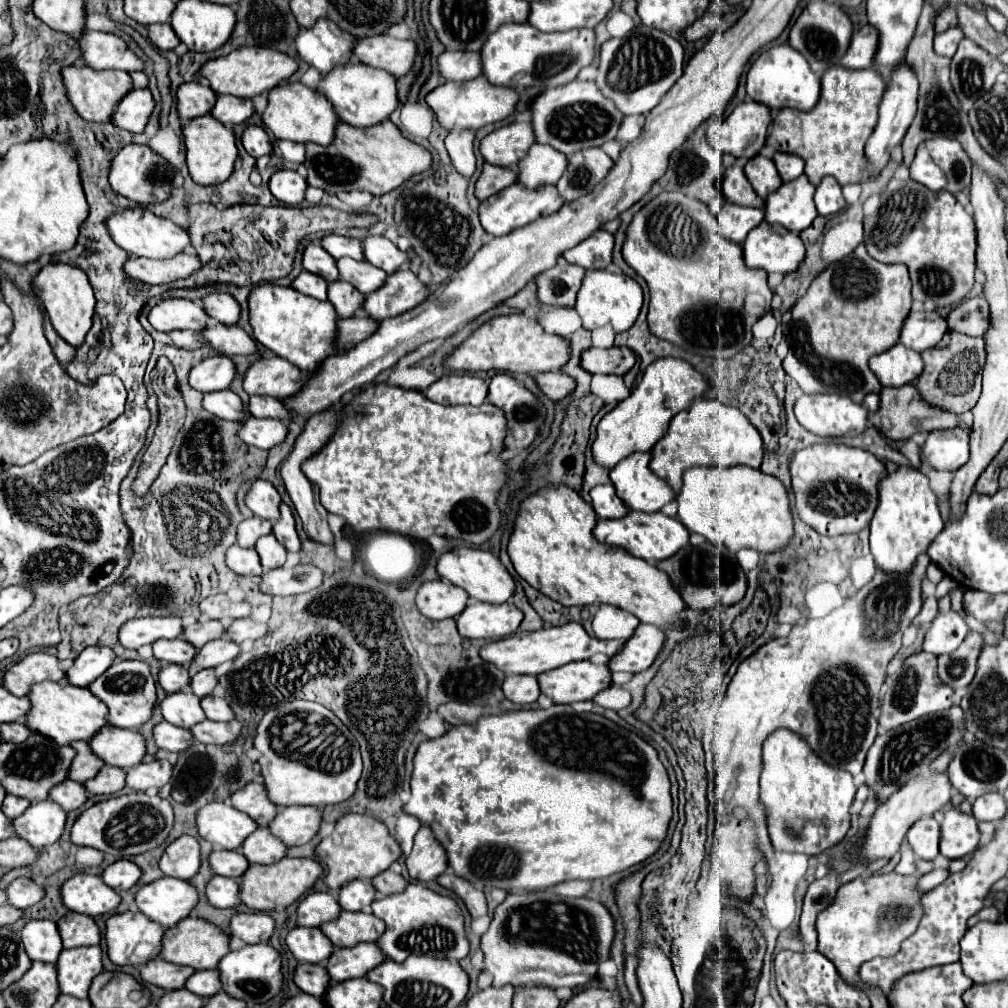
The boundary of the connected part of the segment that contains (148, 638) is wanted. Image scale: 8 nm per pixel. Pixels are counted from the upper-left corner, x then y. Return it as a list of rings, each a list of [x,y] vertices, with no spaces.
[[[178,616],[166,618],[134,618],[120,628],[120,644],[138,650],[142,644],[152,644],[160,638],[174,640],[182,634],[182,620]]]

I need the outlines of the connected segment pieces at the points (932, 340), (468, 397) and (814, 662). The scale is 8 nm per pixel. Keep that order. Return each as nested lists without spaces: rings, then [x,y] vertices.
[[[910,312],[900,334],[900,342],[916,352],[924,352],[934,348],[946,332],[946,320],[936,312]]]
[[[448,374],[448,376],[438,378],[428,388],[424,388],[422,394],[438,404],[480,406],[488,396],[488,388],[482,378],[468,376],[468,374]]]
[[[926,554],[920,556],[908,576],[886,576],[878,570],[874,580],[864,586],[854,598],[850,598],[844,606],[832,610],[824,618],[810,618],[806,624],[796,624],[786,638],[770,640],[738,666],[722,702],[714,750],[714,768],[718,782],[710,875],[714,878],[714,883],[716,882],[714,885],[720,886],[724,896],[736,898],[740,902],[750,902],[756,892],[754,868],[756,864],[768,864],[766,856],[762,854],[762,840],[766,836],[766,808],[762,808],[758,796],[760,754],[766,736],[770,736],[778,728],[792,730],[800,734],[816,752],[816,756],[820,756],[826,764],[848,770],[852,776],[862,772],[866,752],[870,750],[870,744],[876,738],[878,722],[874,712],[880,700],[880,686],[886,678],[886,666],[900,650],[904,630],[910,626],[910,622],[918,616],[922,608],[920,584],[926,578],[928,562],[930,558]]]

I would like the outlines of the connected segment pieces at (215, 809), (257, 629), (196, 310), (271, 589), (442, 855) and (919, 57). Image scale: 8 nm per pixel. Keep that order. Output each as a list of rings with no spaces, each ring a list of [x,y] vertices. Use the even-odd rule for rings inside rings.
[[[224,802],[206,804],[196,814],[196,826],[204,840],[224,850],[238,850],[242,842],[258,828],[258,824]]]
[[[240,618],[234,620],[232,626],[228,628],[226,636],[230,636],[234,642],[244,642],[244,640],[258,640],[268,632],[268,626],[264,622],[256,622],[252,618]]]
[[[166,298],[150,310],[148,322],[158,332],[192,330],[192,332],[200,334],[208,326],[208,314],[204,312],[202,306],[198,306],[192,300]]]
[[[298,564],[294,568],[276,568],[262,576],[260,590],[270,596],[296,596],[322,584],[322,570],[314,564]]]
[[[422,824],[422,828],[418,830],[414,848],[410,856],[406,858],[406,866],[408,866],[410,878],[420,880],[420,882],[434,880],[448,868],[446,852],[442,844],[434,838],[430,826]]]
[[[924,4],[924,10],[922,10],[922,16],[918,18],[918,28],[914,32],[914,40],[910,42],[910,48],[906,52],[906,60],[912,64],[918,80],[920,80],[920,94],[918,94],[918,112],[916,112],[916,118],[914,122],[910,124],[904,140],[902,140],[902,150],[904,150],[904,164],[910,166],[914,154],[916,154],[916,148],[920,142],[924,140],[930,140],[930,138],[936,138],[936,136],[946,136],[946,138],[954,138],[962,144],[962,148],[968,152],[968,156],[972,160],[976,160],[976,164],[998,176],[1004,174],[1002,170],[998,170],[998,162],[994,162],[984,150],[982,146],[978,144],[978,140],[974,138],[972,134],[972,128],[970,128],[970,122],[968,122],[968,116],[966,112],[960,108],[960,102],[952,90],[952,84],[950,84],[950,58],[940,58],[934,48],[932,48],[932,40],[934,40],[934,16],[936,12],[932,10],[930,4]]]

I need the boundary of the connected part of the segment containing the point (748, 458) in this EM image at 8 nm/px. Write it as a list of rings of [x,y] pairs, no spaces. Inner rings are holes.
[[[698,398],[694,404],[682,412],[678,412],[670,420],[668,434],[656,442],[652,448],[650,470],[666,480],[670,488],[678,494],[682,488],[682,472],[692,466],[720,466],[730,468],[738,464],[746,464],[752,468],[760,468],[762,464],[762,438],[758,430],[750,424],[750,420],[732,406],[726,406],[718,400]],[[686,436],[686,438],[684,438]],[[710,460],[710,464],[708,464]]]

